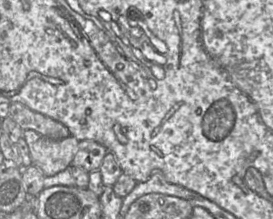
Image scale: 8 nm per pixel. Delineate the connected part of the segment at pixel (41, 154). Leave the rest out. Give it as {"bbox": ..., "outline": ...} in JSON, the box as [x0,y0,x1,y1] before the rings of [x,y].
{"bbox":[22,130,79,176],"outline":[[[23,130],[22,138],[28,145],[32,165],[39,168],[45,176],[55,175],[71,166],[79,143],[79,140],[72,135],[63,139],[53,140],[40,135],[34,130]]]}

